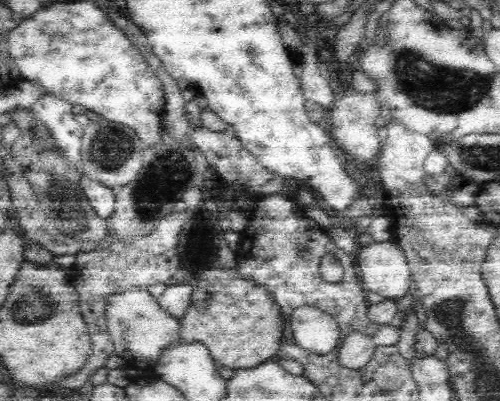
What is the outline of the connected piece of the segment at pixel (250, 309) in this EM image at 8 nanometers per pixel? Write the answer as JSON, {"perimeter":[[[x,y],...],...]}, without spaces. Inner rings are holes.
{"perimeter":[[[207,269],[197,281],[191,305],[180,319],[182,341],[201,342],[220,368],[253,369],[271,360],[281,347],[283,316],[281,308],[265,286],[249,280],[239,270]]]}

